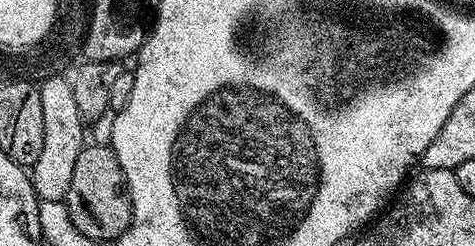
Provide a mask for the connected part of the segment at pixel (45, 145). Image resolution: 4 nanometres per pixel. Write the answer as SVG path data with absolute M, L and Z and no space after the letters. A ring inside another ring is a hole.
M61 76L45 84L42 91L42 154L38 154L38 162L30 169L32 189L36 191L36 199L63 200L70 190L70 178L74 175L74 162L78 162L78 154L86 147L86 121L74 102L74 90L69 77Z

